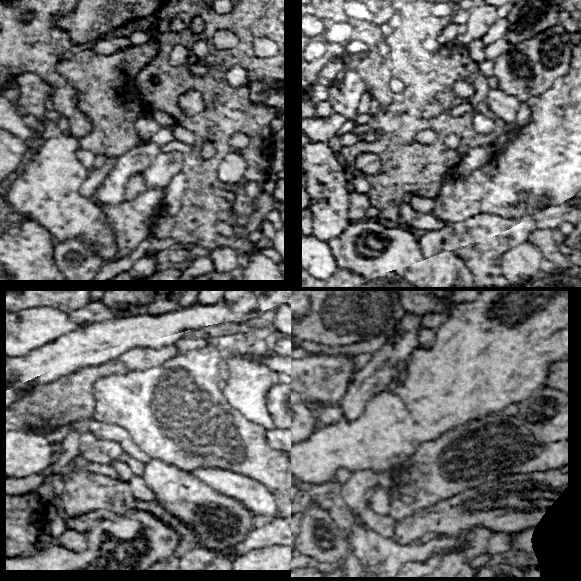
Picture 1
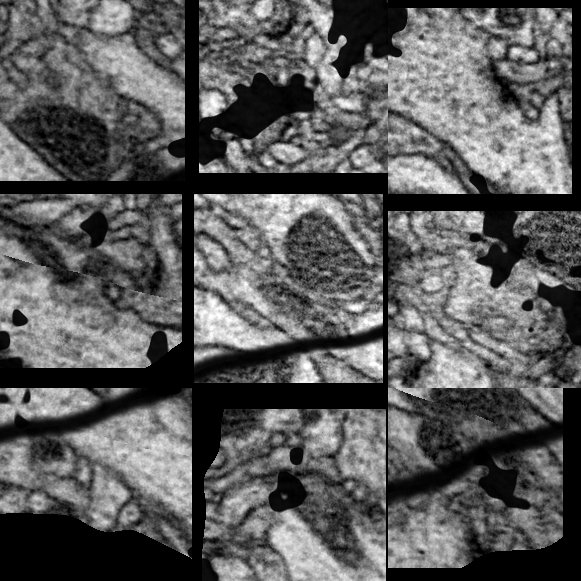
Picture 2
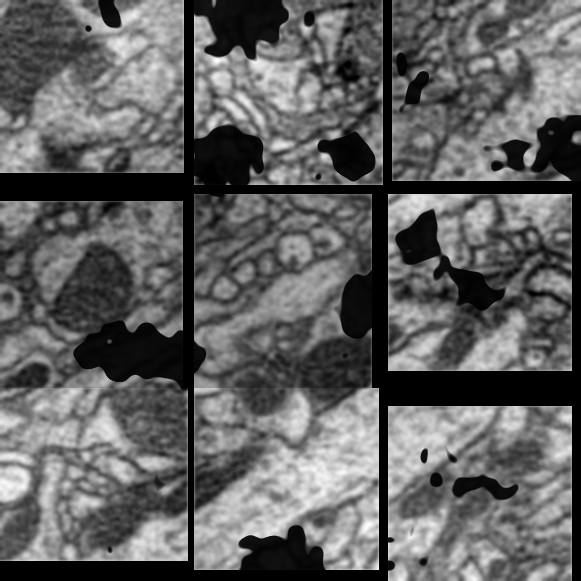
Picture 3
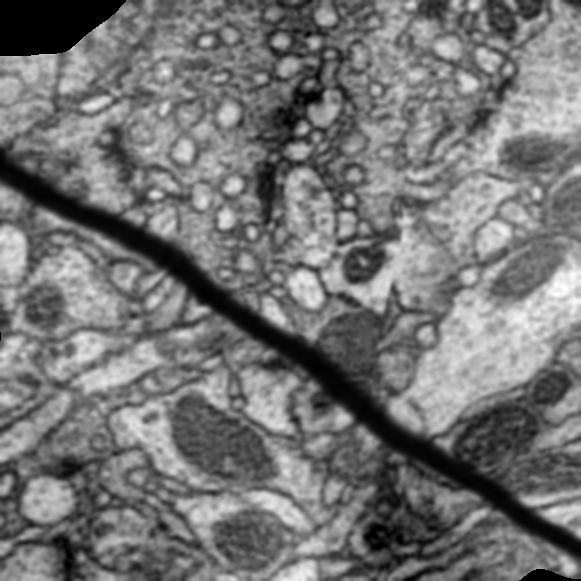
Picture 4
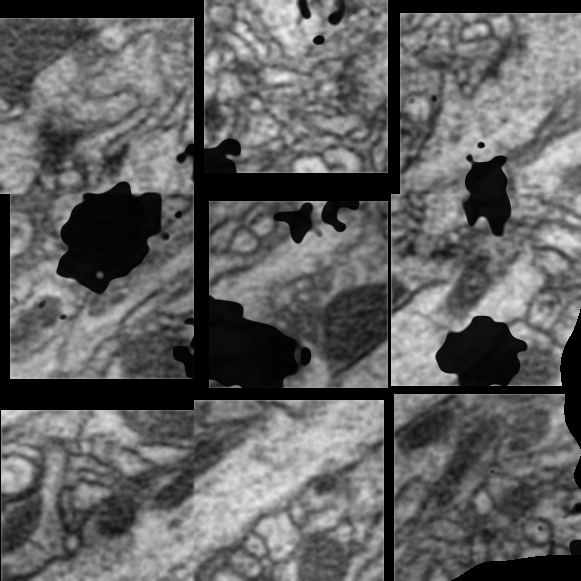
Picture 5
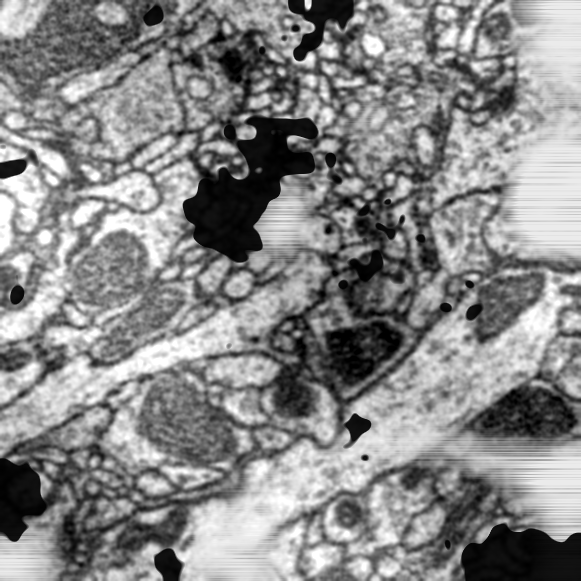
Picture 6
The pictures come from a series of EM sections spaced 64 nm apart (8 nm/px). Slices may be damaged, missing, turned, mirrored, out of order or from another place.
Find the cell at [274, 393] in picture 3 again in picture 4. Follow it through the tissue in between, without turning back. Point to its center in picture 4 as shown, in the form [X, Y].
[323, 407]

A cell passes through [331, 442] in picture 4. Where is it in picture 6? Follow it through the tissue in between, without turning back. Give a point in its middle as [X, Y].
[270, 440]

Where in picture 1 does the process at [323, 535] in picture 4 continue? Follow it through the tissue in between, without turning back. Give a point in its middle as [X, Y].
[290, 532]

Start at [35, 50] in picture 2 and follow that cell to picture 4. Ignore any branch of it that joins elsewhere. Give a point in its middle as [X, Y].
[342, 347]

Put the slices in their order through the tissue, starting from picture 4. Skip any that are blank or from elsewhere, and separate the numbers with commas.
4, 1, 6, 2, 5, 3

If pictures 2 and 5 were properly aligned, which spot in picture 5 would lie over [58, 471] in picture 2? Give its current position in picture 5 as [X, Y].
[323, 505]

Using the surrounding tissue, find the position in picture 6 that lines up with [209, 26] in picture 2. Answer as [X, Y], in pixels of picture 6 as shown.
[426, 63]

